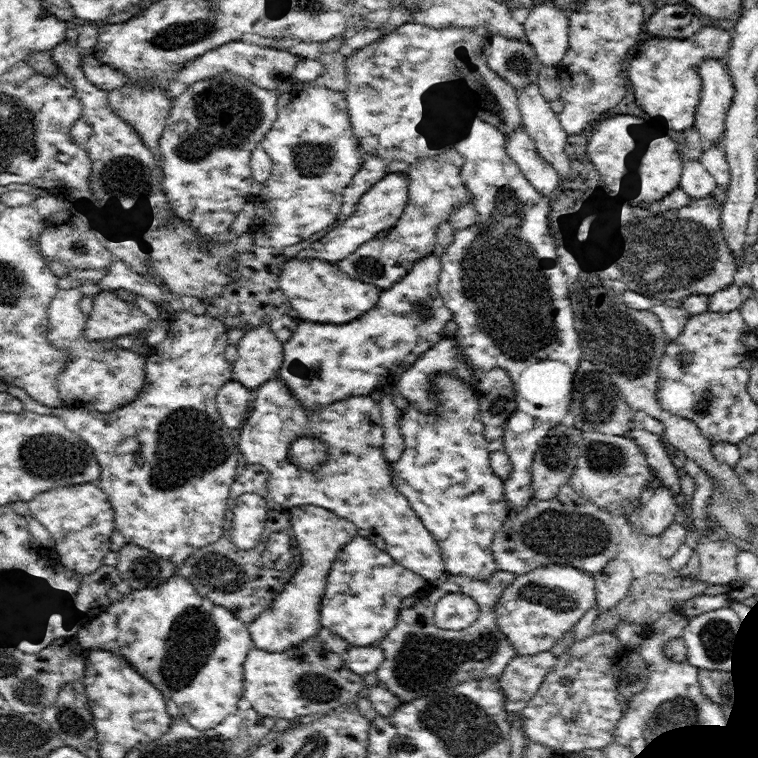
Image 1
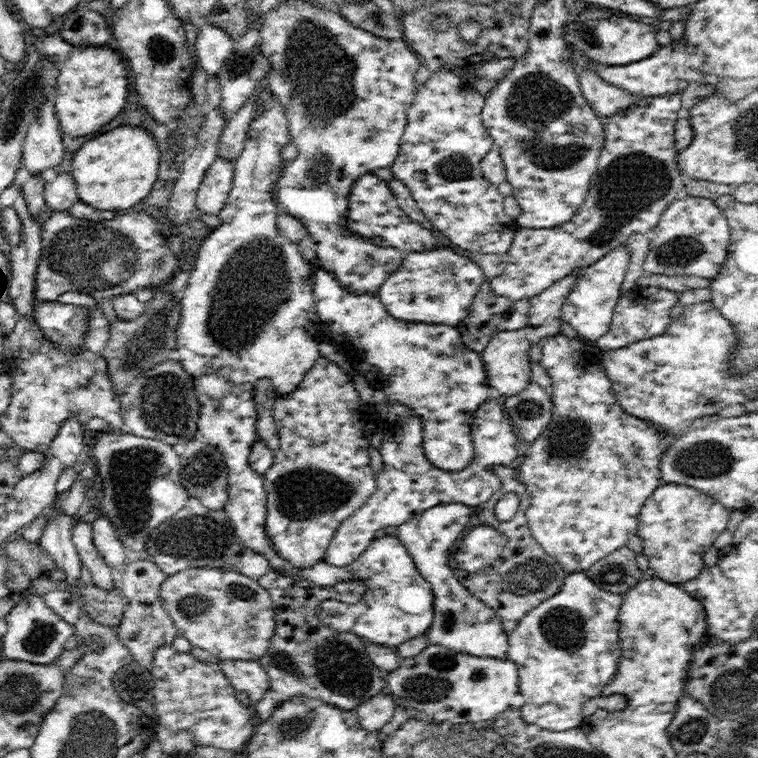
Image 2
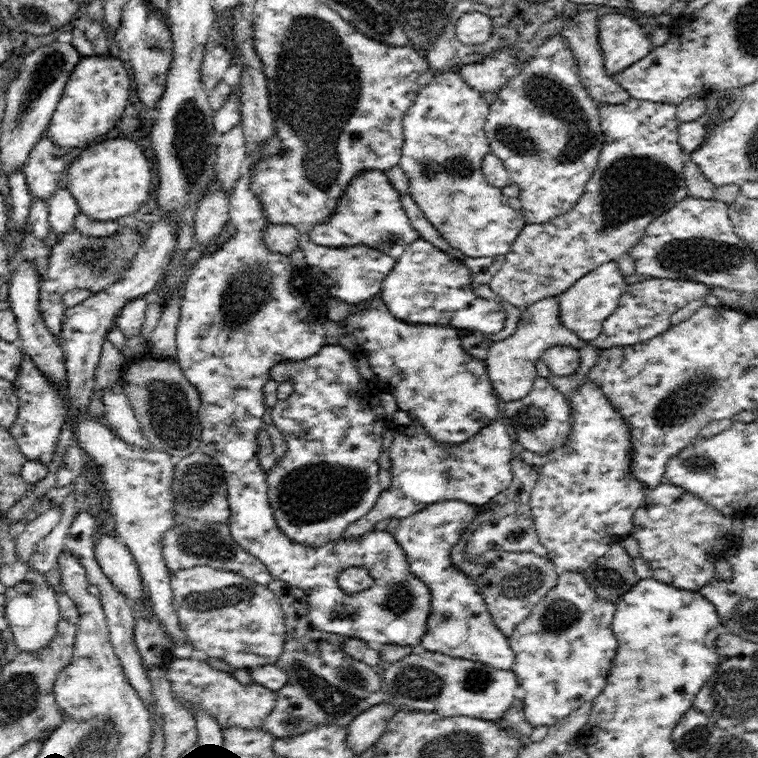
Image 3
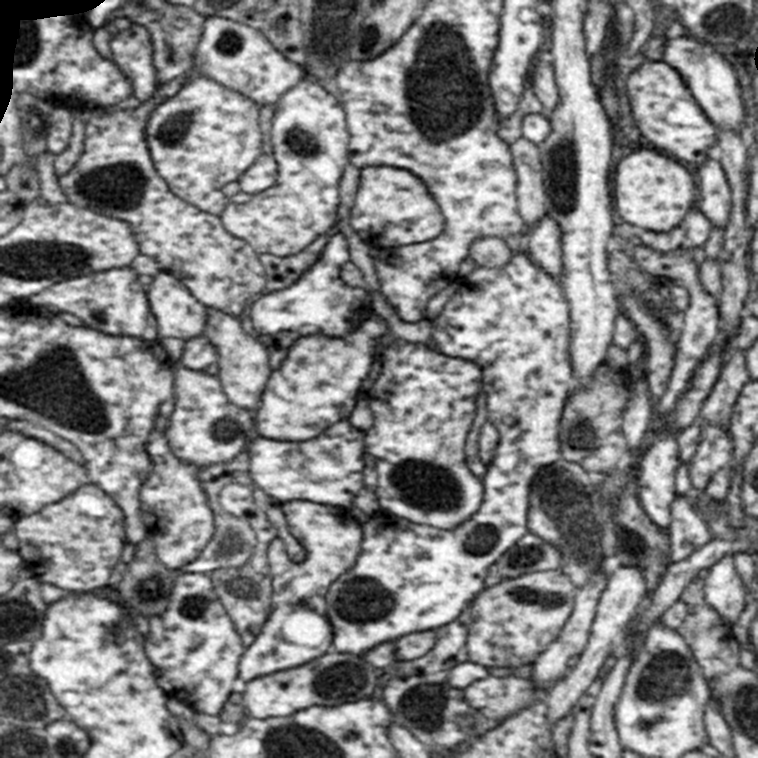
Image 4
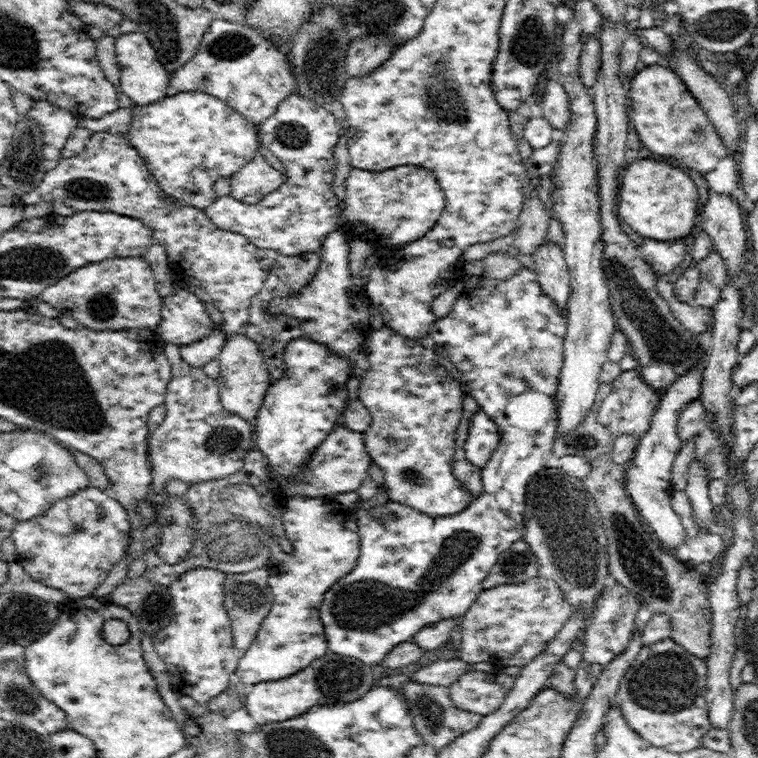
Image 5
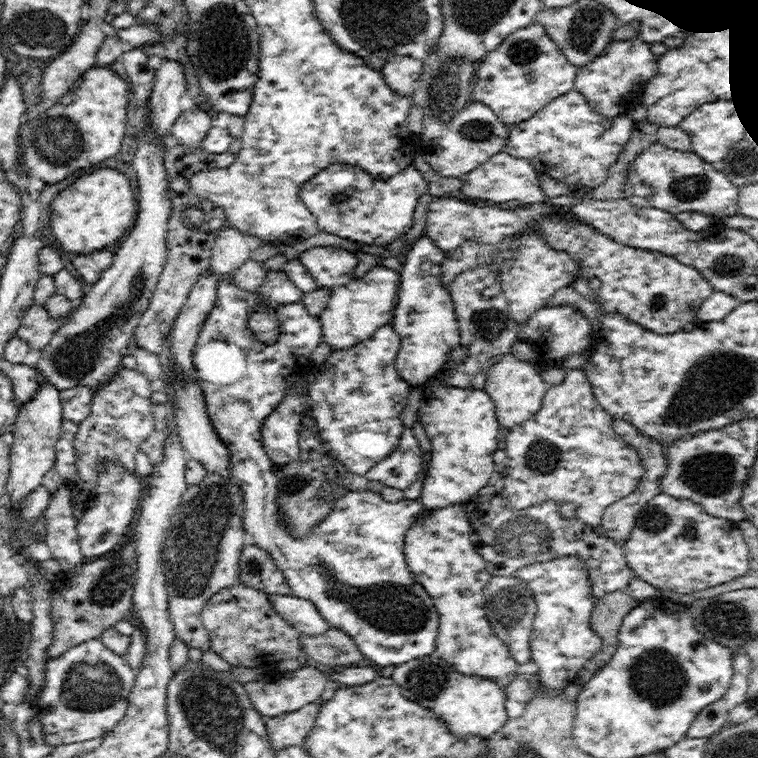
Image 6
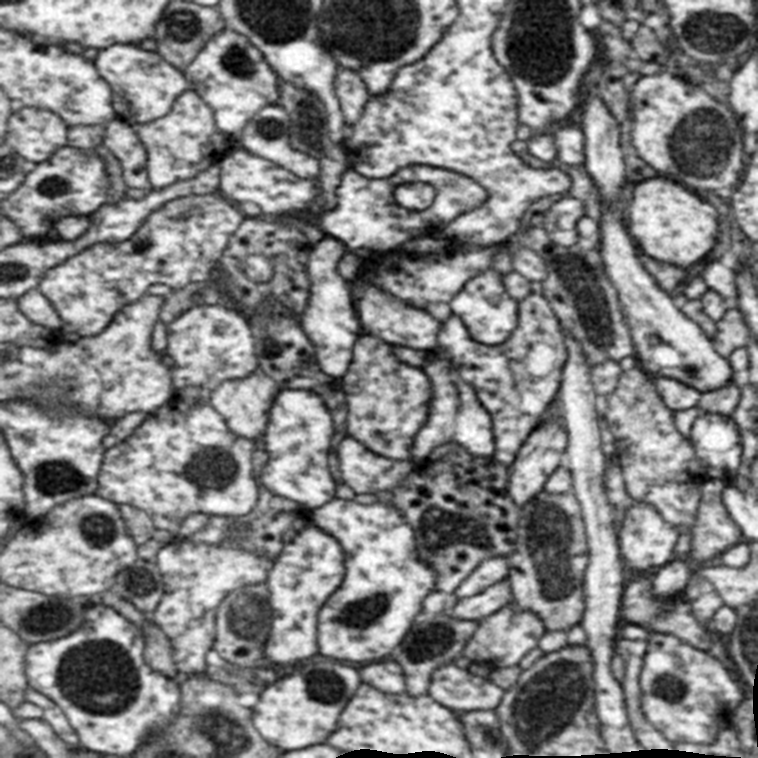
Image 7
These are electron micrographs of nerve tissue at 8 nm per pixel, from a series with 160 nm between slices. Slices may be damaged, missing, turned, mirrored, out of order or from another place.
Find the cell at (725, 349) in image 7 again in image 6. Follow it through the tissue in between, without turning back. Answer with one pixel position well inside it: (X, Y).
(37, 328)

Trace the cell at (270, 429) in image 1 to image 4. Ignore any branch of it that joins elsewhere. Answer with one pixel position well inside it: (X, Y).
(329, 469)

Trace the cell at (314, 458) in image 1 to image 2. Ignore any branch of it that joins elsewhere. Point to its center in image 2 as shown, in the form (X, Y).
(427, 367)

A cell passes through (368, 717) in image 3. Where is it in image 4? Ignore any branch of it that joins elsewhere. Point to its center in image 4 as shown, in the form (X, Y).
(412, 752)

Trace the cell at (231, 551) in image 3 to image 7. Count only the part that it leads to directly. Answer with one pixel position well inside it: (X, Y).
(494, 571)

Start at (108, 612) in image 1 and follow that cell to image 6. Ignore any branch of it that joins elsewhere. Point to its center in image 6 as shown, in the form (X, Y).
(561, 642)

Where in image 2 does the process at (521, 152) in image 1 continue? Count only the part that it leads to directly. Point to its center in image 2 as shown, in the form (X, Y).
(211, 196)

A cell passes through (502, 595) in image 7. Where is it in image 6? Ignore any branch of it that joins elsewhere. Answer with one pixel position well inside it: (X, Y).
(301, 615)

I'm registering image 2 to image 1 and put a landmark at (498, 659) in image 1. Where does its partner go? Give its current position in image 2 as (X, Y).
(259, 659)

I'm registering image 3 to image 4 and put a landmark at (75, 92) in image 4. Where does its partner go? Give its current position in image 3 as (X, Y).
(682, 92)

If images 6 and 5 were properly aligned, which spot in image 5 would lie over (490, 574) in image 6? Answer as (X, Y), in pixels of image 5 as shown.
(267, 574)

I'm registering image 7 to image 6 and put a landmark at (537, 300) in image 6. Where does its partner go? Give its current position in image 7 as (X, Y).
(220, 300)

